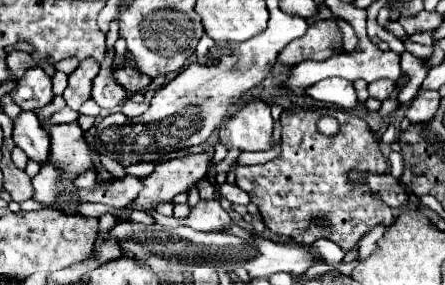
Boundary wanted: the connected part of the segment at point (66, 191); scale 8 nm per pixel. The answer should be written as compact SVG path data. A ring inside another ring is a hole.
M49 117L45 119L39 119L39 123L43 125L43 129L47 129L47 133L51 135L51 161L47 161L47 165L41 165L41 171L31 179L33 183L33 199L37 203L41 203L43 207L59 207L61 205L61 211L67 213L67 215L75 215L75 207L79 203L83 203L79 199L79 189L77 185L73 183L75 177L79 173L85 173L87 169L91 169L91 165L95 165L95 169L99 169L101 173L101 167L97 165L97 161L93 159L91 155L91 149L87 147L85 139L83 139L83 131L77 123L69 123L69 125L53 125L49 121Z

